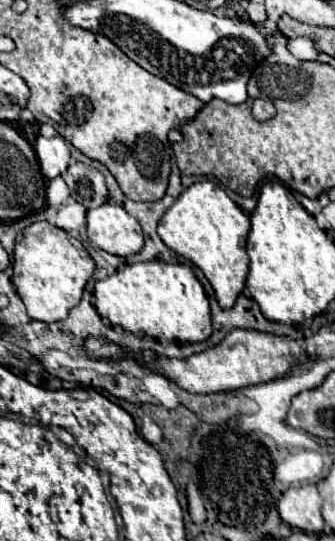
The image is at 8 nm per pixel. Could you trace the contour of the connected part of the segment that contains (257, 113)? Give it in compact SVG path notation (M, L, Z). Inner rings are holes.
M258 98L254 102L254 106L252 106L252 114L254 114L256 120L268 120L268 118L272 118L276 114L276 108L268 100Z

